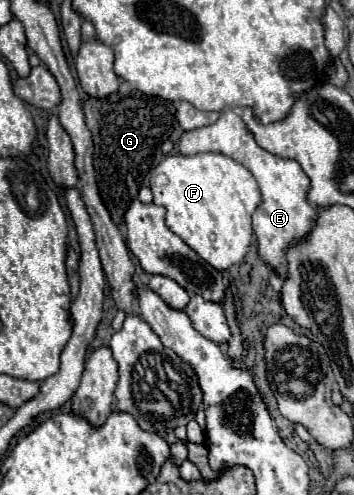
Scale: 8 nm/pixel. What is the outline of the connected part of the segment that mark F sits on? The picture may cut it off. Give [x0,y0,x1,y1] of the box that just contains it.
[150,154,262,270]

